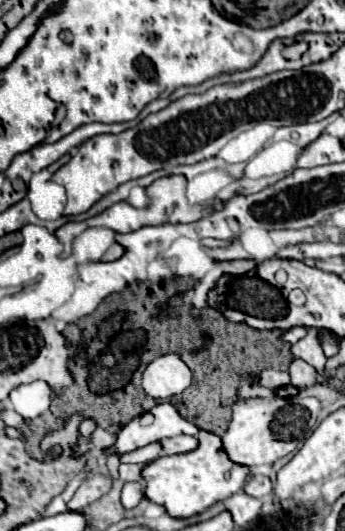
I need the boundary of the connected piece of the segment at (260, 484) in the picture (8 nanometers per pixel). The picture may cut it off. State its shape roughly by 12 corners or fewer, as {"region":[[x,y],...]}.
{"region":[[253,475],[245,493],[263,499],[273,493],[269,477]]}

